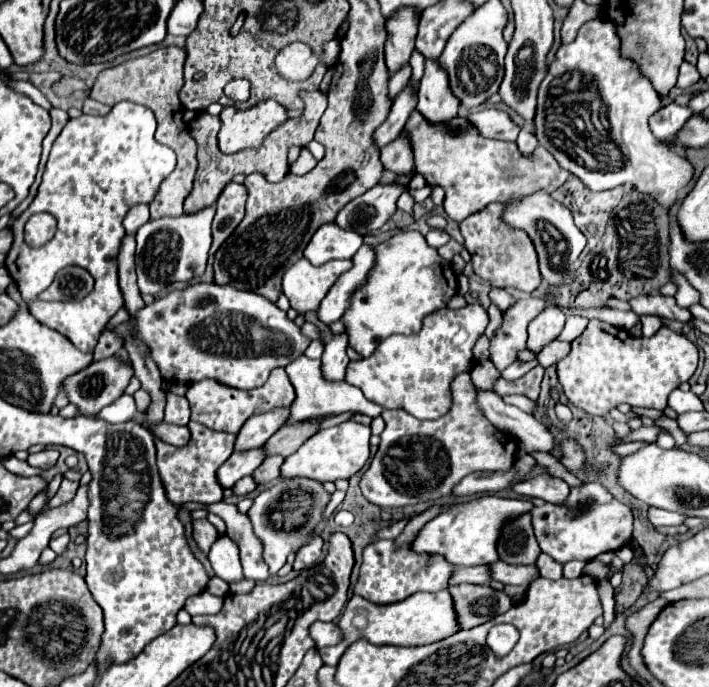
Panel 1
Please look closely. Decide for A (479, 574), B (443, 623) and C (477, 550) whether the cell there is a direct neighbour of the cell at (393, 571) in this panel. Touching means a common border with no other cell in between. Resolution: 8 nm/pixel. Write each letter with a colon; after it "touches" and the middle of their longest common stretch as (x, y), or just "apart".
A: touches (449, 576)
B: touches (401, 600)
C: touches (431, 554)

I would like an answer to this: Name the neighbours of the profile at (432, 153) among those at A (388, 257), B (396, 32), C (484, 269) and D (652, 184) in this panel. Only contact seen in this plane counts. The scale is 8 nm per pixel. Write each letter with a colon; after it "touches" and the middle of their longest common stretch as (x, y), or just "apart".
A: apart
B: apart
C: touches (482, 209)
D: touches (555, 159)

